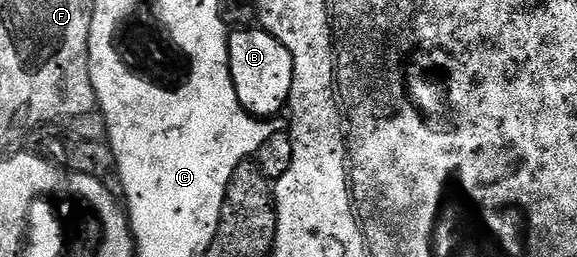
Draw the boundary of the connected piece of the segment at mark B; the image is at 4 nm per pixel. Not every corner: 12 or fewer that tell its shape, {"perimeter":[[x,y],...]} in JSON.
{"perimeter":[[261,27],[229,34],[230,74],[256,118],[277,118],[292,55]]}

